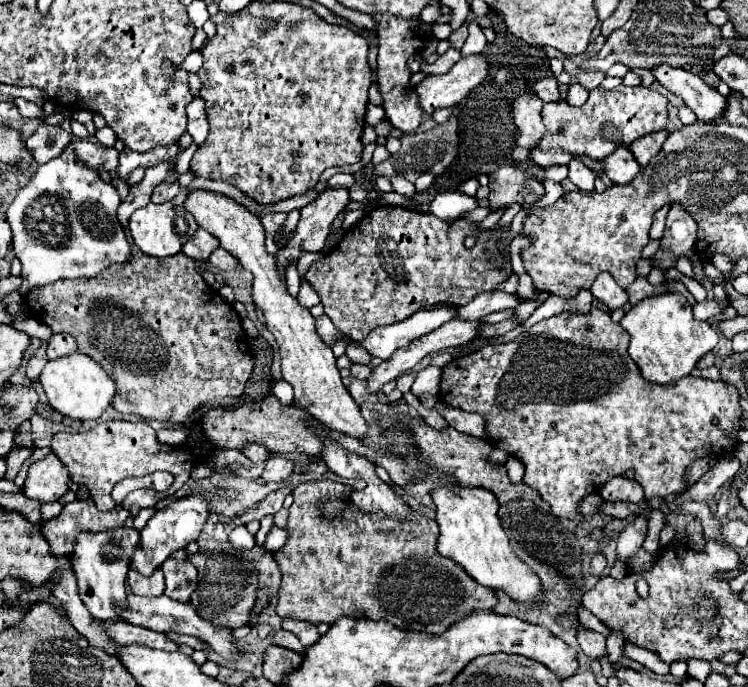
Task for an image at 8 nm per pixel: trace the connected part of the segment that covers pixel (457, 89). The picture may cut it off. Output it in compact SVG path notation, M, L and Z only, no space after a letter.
M482 55L460 59L446 75L426 75L416 85L420 107L426 113L458 105L488 75L488 61Z

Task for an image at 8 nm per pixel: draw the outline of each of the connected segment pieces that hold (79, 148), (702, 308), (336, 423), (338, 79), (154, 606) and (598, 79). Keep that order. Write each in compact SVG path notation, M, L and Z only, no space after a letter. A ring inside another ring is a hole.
M76 139L70 143L76 159L84 165L90 165L90 169L94 171L116 171L118 167L118 151L114 147L102 147L102 145L94 145L86 139Z
M726 297L724 301L706 299L706 301L702 301L702 303L694 303L694 317L708 321L710 317L716 317L716 315L720 315L726 307L730 307L730 303L732 303L730 297Z
M196 189L188 193L184 207L196 217L200 227L204 227L214 237L218 237L220 245L228 249L228 253L238 257L240 265L254 275L252 297L254 297L254 303L264 313L266 327L274 333L278 341L280 355L282 355L282 375L294 387L294 405L312 411L312 417L316 417L318 421L322 421L334 431L364 439L368 429L366 421L360 415L358 403L350 397L350 393L342 385L342 377L336 367L336 357L332 353L332 347L320 341L312 313L306 307L302 307L296 297L288 293L288 285L278 271L276 257L266 251L266 231L260 217L252 215L244 205L236 203L224 193L216 193L208 189ZM298 371L312 371L312 373L298 373Z
M252 1L246 9L238 13L238 17L232 23L220 23L216 37L202 49L204 55L204 65L198 71L198 77L202 79L202 89L200 97L206 101L206 115L210 123L210 133L208 139L198 147L198 151L192 157L190 169L200 175L200 177L210 177L210 179L222 179L238 189L242 189L246 195L256 199L258 203L278 203L282 199L302 195L308 189L312 189L318 183L318 177L324 169L328 167L342 167L342 165L352 165L360 161L362 155L362 129L364 129L364 117L366 117L366 105L368 105L368 87L372 83L372 71L368 65L368 41L354 33L352 29L344 25L332 25L326 23L322 17L318 17L312 9L294 5L294 3L262 3L262 1Z
M128 593L128 607L120 611L122 619L132 623L132 625L142 625L146 629L158 631L158 633L166 633L166 631L176 631L176 633L186 633L186 635L194 635L200 641L206 641L212 645L212 649L216 653L220 653L224 659L238 659L236 651L240 653L240 649L234 645L234 639L230 635L230 629L214 629L208 621L200 619L194 611L194 607L190 603L178 603L172 601L170 597L162 595L162 597L138 597L134 593Z
M594 71L594 73L580 73L580 85L584 87L584 89L588 89L588 91L592 91L592 89L596 89L596 87L600 87L600 83L604 81L604 73L600 73L600 71Z

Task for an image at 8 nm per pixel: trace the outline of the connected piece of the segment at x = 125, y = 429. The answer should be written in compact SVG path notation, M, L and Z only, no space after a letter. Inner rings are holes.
M108 421L108 423L100 423L84 433L56 433L52 437L50 447L56 453L56 457L64 463L64 467L68 469L72 481L78 485L86 485L90 489L90 495L100 511L112 511L116 507L116 501L110 497L110 491L118 481L122 481L126 477L150 475L158 469L172 473L174 485L164 493L138 489L138 491L132 491L126 495L122 507L128 509L132 513L132 517L136 517L136 513L140 509L154 507L162 497L172 495L176 489L180 489L190 479L190 471L196 465L196 457L190 449L186 453L186 447L170 447L170 445L160 443L156 439L154 429L148 423ZM186 461L188 461L188 467L186 467Z

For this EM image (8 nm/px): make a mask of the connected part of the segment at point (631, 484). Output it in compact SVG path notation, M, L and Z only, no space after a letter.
M618 475L610 481L606 481L606 485L600 489L600 495L612 503L616 503L616 501L632 501L632 503L644 501L640 483L636 479L624 477L624 475Z

